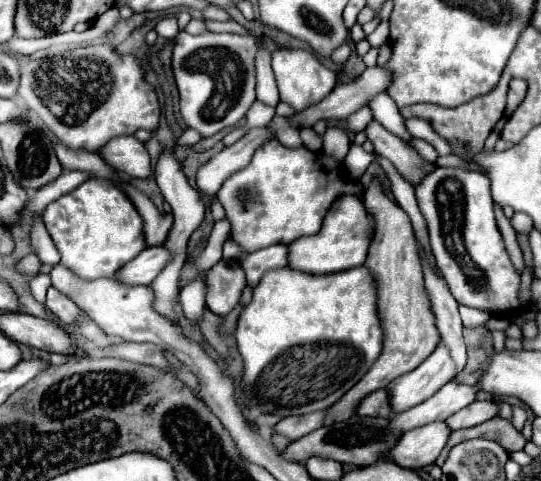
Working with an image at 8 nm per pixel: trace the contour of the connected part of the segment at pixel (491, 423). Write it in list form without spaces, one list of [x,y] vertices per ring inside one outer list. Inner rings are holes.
[[[495,416],[479,426],[473,426],[473,428],[465,428],[465,430],[455,430],[451,434],[451,440],[447,444],[447,450],[453,448],[455,444],[461,444],[465,440],[471,440],[471,438],[487,438],[487,440],[495,440],[497,444],[501,444],[507,452],[517,452],[517,450],[523,450],[525,446],[525,438],[521,432],[517,432],[513,428],[513,424],[509,420],[503,420],[501,416]]]

